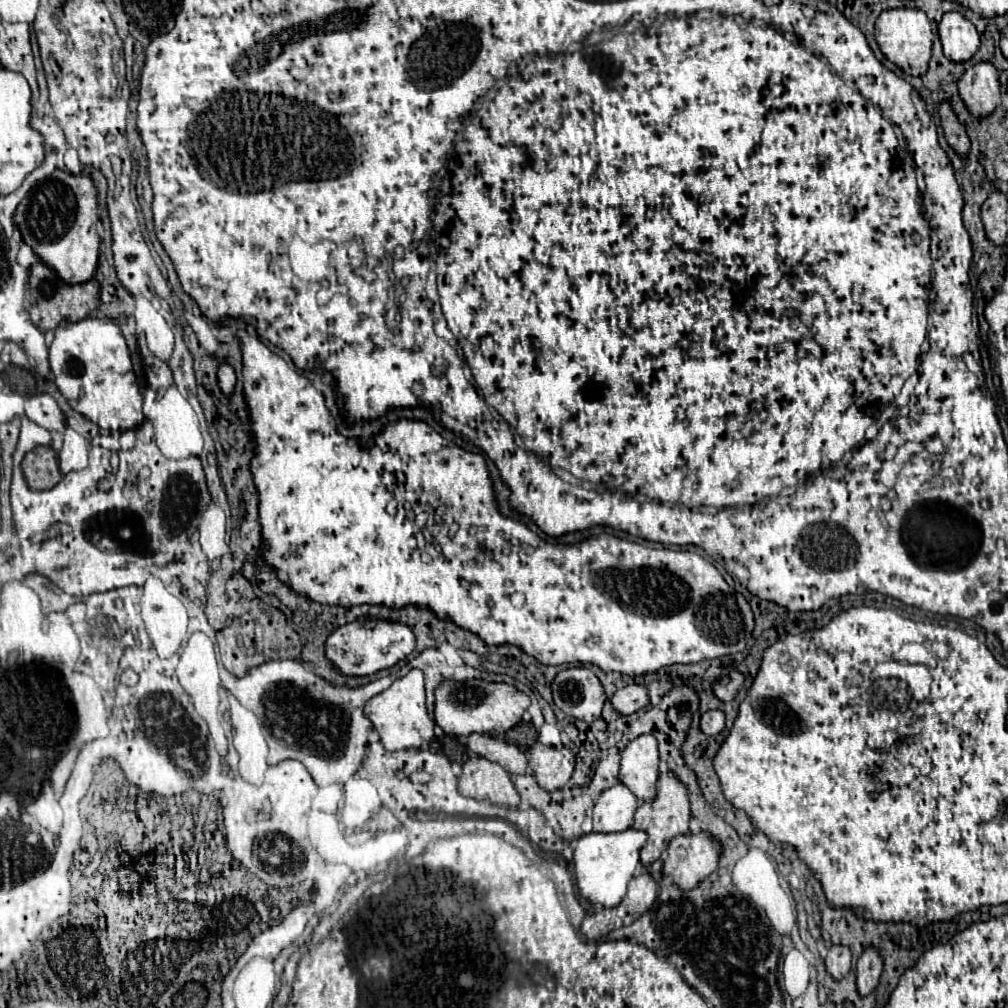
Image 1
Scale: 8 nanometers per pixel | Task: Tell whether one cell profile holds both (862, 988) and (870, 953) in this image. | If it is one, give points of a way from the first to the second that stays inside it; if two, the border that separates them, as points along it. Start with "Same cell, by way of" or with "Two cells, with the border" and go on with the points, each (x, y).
Same cell, by way of (862, 981)

